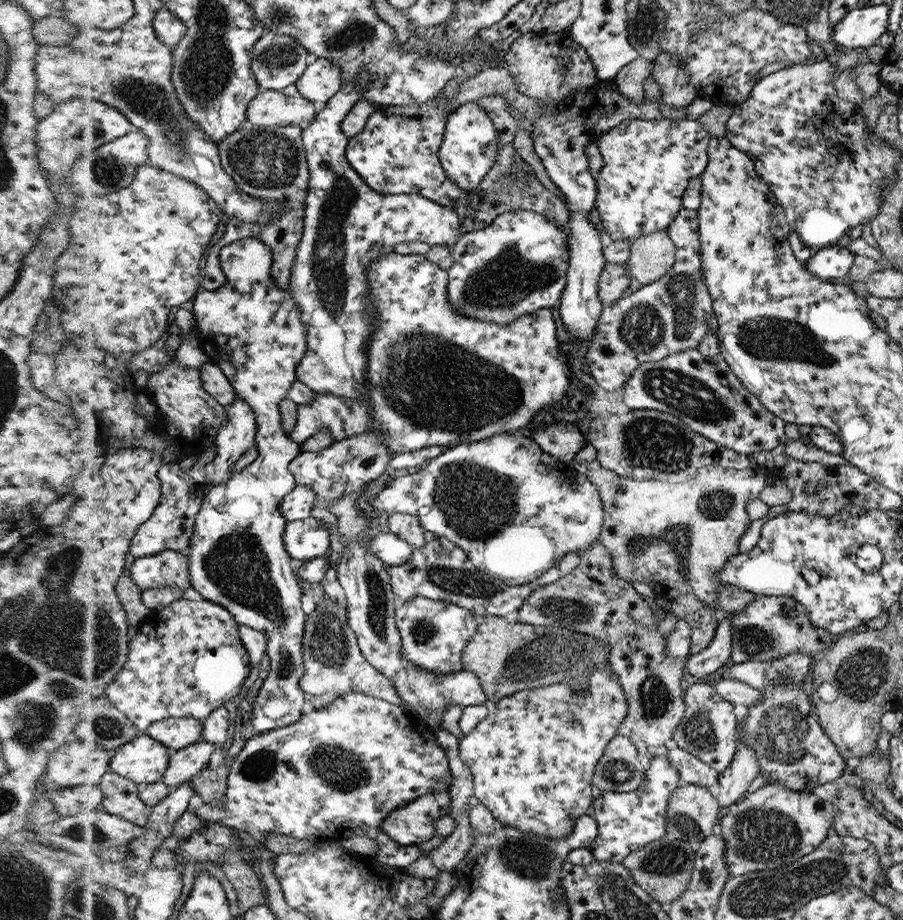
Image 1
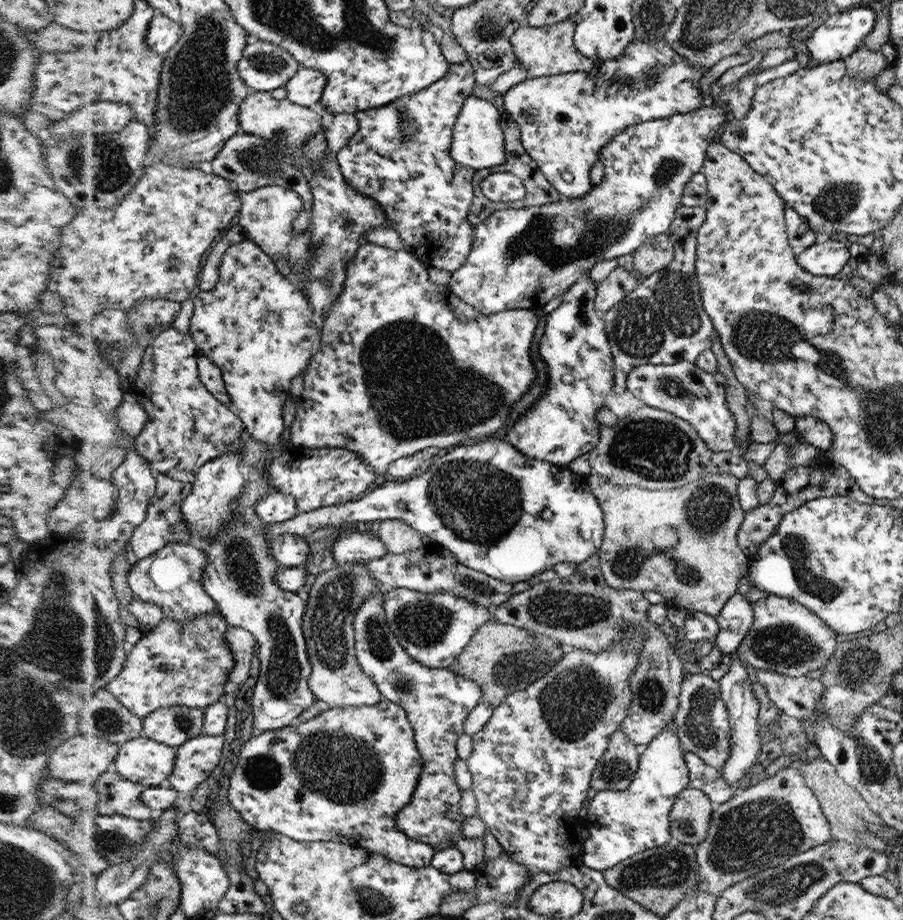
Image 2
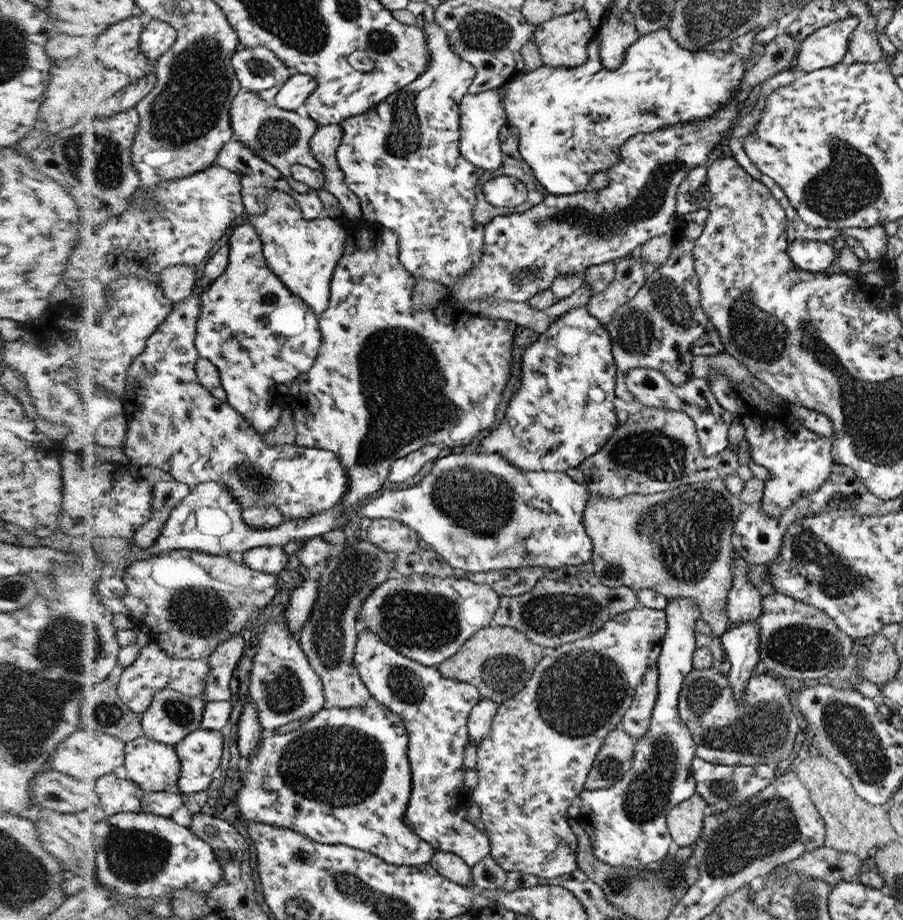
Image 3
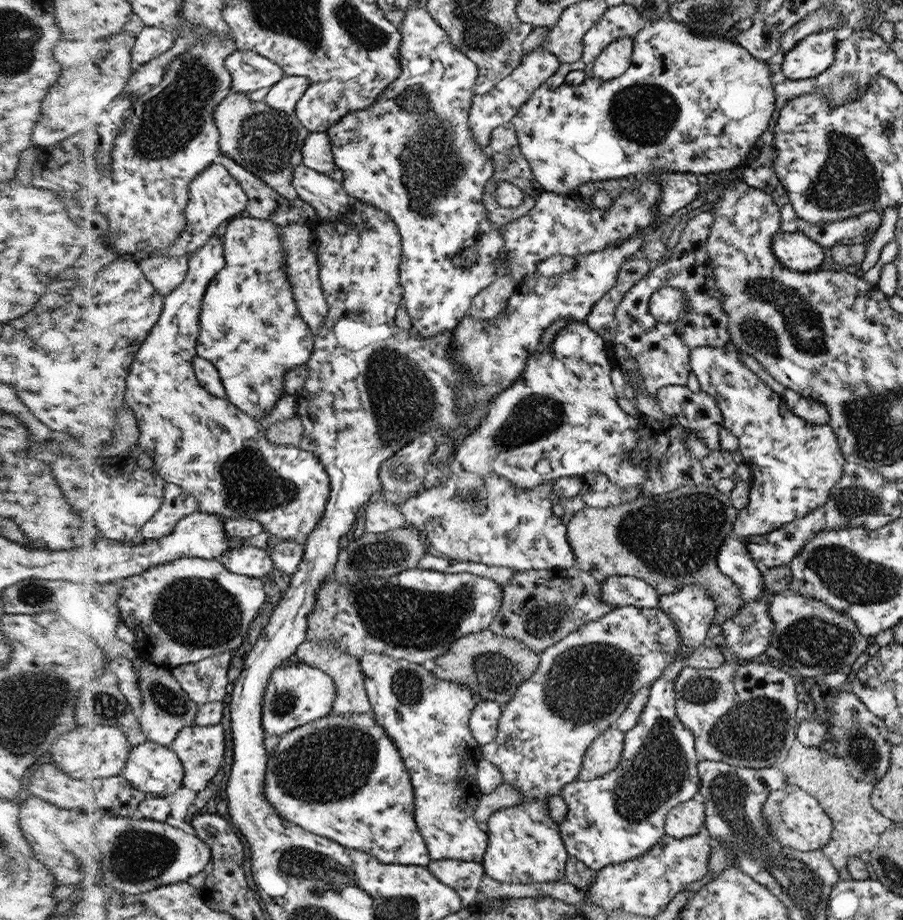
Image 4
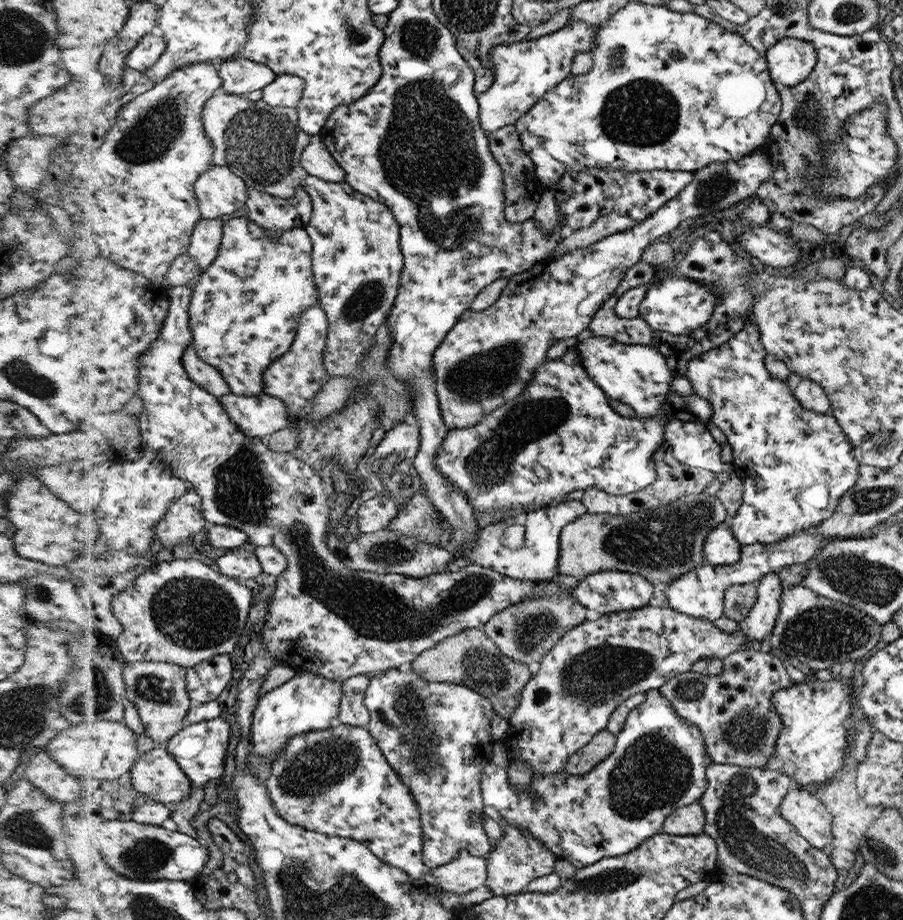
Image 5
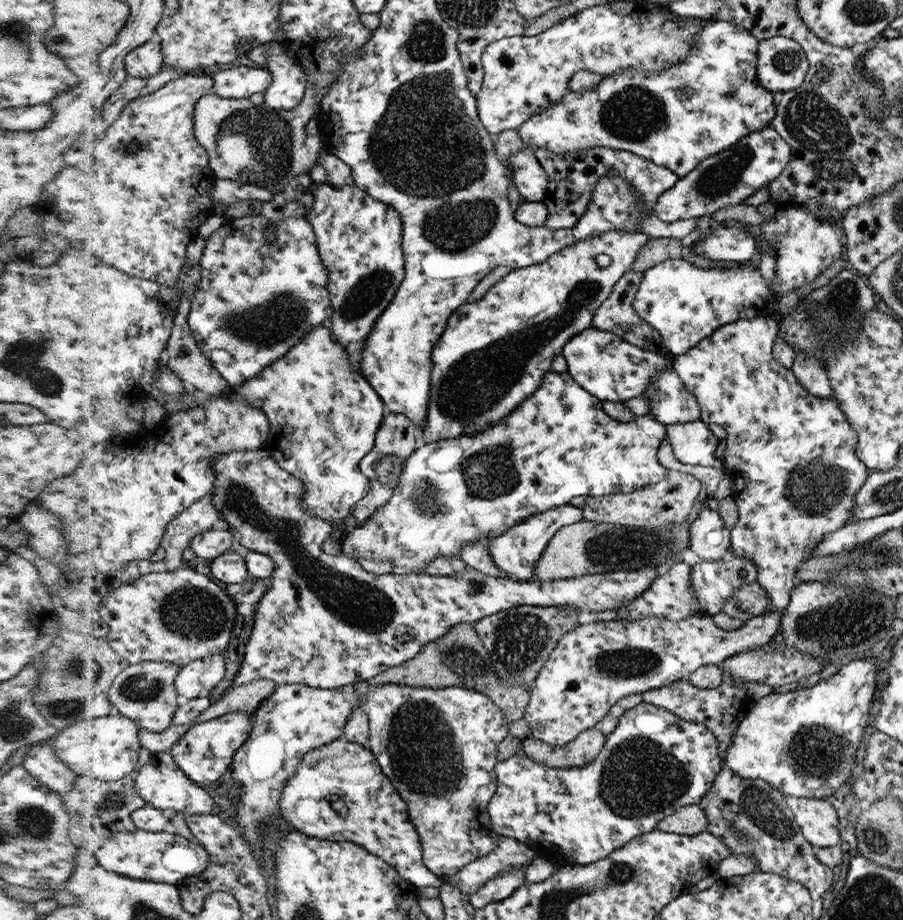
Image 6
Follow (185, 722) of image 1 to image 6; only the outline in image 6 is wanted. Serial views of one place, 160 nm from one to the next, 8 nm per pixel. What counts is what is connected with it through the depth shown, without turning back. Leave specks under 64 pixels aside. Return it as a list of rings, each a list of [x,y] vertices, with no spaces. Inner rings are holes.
[[[146,661],[131,666],[116,678],[111,688],[111,701],[116,713],[133,718],[140,726],[167,735],[169,728],[175,724],[175,716],[179,710],[178,689],[176,680],[182,672],[178,664],[172,662]]]

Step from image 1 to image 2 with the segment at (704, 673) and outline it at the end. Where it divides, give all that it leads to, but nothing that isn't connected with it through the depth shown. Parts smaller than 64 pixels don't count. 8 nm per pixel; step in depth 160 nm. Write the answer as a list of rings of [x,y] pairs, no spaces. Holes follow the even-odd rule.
[[[737,590],[720,615],[715,618],[718,624],[715,646],[730,656],[736,652],[752,626],[753,615],[752,603]]]

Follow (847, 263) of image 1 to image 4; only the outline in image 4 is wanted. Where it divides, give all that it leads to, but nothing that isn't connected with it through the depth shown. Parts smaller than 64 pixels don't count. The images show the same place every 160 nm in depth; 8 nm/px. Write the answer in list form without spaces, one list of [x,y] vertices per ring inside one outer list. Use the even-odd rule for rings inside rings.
[[[780,230],[772,240],[772,252],[780,265],[796,273],[819,270],[824,261],[823,247],[800,233]]]

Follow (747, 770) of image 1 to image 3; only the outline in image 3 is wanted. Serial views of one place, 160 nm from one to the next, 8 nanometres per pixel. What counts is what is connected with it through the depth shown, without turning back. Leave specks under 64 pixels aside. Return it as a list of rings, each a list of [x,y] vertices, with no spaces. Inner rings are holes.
[[[758,621],[742,622],[734,626],[730,624],[728,632],[720,637],[731,666],[728,680],[737,701],[746,696],[748,680],[754,675],[754,668],[760,661],[759,637]]]

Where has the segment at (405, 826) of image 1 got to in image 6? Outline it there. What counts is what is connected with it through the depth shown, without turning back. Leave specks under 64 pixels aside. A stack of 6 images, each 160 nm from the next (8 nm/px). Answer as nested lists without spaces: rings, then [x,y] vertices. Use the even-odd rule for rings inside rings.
[[[384,684],[372,686],[366,698],[363,709],[364,712],[367,712],[370,722],[370,744],[368,748],[377,757],[383,772],[391,779],[391,783],[395,785],[400,795],[407,801],[408,818],[420,837],[423,850],[423,863],[431,869],[437,877],[443,880],[446,876],[455,875],[461,868],[466,867],[467,864],[474,863],[475,860],[490,855],[496,848],[500,835],[493,828],[492,822],[490,822],[491,816],[487,811],[492,796],[494,796],[495,791],[498,790],[498,777],[495,773],[497,746],[509,735],[509,722],[502,713],[499,705],[485,693],[460,687],[418,688],[408,685]]]

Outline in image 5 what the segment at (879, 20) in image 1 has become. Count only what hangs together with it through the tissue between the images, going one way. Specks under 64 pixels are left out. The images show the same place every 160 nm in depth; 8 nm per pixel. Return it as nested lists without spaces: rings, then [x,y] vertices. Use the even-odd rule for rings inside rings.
[[[783,38],[763,55],[767,57],[774,83],[784,86],[802,83],[818,64],[815,45],[799,38]]]

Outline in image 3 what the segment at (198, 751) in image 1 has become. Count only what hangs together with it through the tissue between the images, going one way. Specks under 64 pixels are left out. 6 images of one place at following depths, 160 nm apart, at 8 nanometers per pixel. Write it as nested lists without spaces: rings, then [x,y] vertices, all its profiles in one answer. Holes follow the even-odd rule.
[[[202,728],[188,735],[183,743],[175,747],[183,764],[178,788],[193,794],[212,788],[224,758],[225,733],[226,730]]]

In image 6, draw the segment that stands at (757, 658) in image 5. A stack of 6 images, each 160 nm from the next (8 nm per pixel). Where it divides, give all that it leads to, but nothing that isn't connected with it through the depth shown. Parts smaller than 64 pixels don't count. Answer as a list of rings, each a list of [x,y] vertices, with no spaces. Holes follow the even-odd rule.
[[[732,675],[724,676],[722,683],[716,688],[698,688],[690,680],[681,679],[676,683],[671,683],[668,687],[652,689],[641,694],[635,694],[622,698],[603,718],[602,722],[596,725],[596,728],[609,735],[616,725],[619,718],[631,708],[638,706],[642,702],[654,704],[660,708],[667,709],[668,712],[675,712],[676,716],[683,717],[684,720],[696,721],[705,724],[718,738],[719,753],[722,757],[727,755],[727,750],[732,746],[732,740],[735,739],[735,732],[743,718],[746,718],[748,712],[752,710],[761,696],[769,695],[774,687],[768,685],[762,686],[760,683],[747,684],[746,681],[732,679]]]

